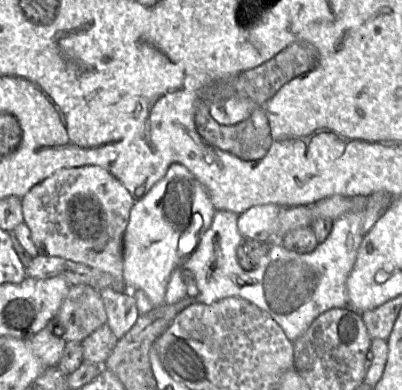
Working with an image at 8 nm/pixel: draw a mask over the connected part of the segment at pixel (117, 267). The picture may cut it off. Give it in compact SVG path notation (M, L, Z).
M81 166L74 168L64 168L58 170L50 177L44 179L42 182L34 185L22 198L22 212L24 223L28 226L31 232L31 238L35 244L39 254L48 256L58 256L63 259L71 260L74 262L82 263L91 268L105 272L113 277L115 280L123 279L123 236L125 229L129 222L130 210L134 205L134 199L130 192L124 185L107 170L98 166Z

